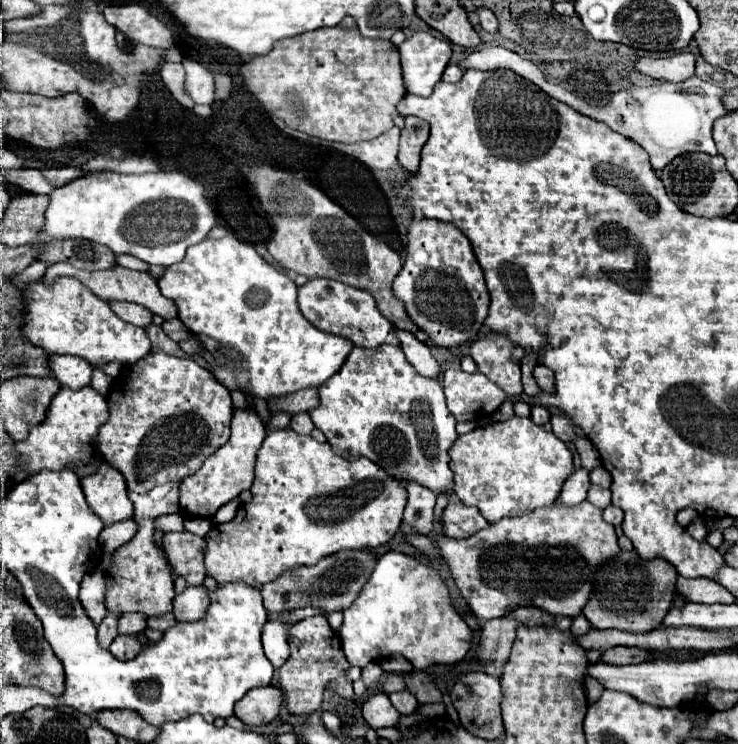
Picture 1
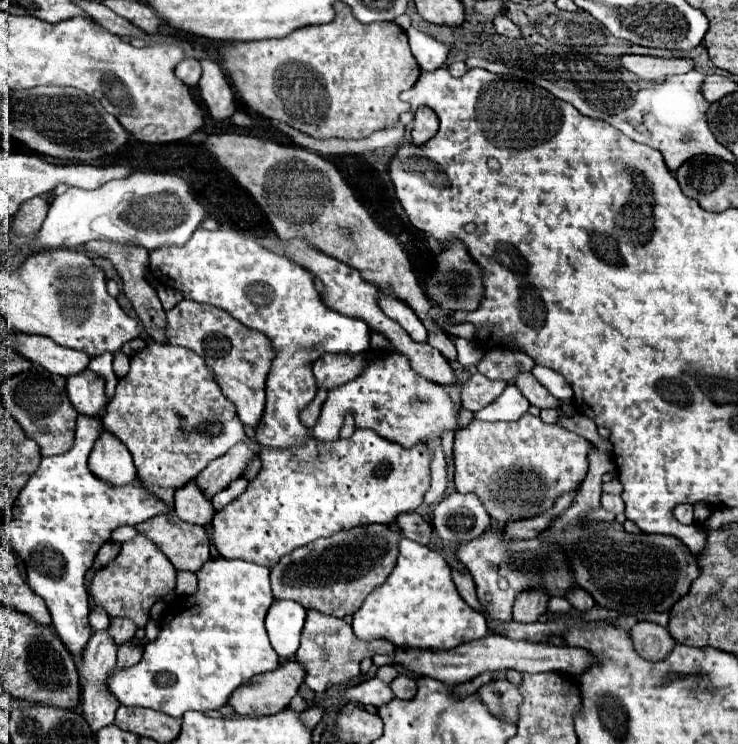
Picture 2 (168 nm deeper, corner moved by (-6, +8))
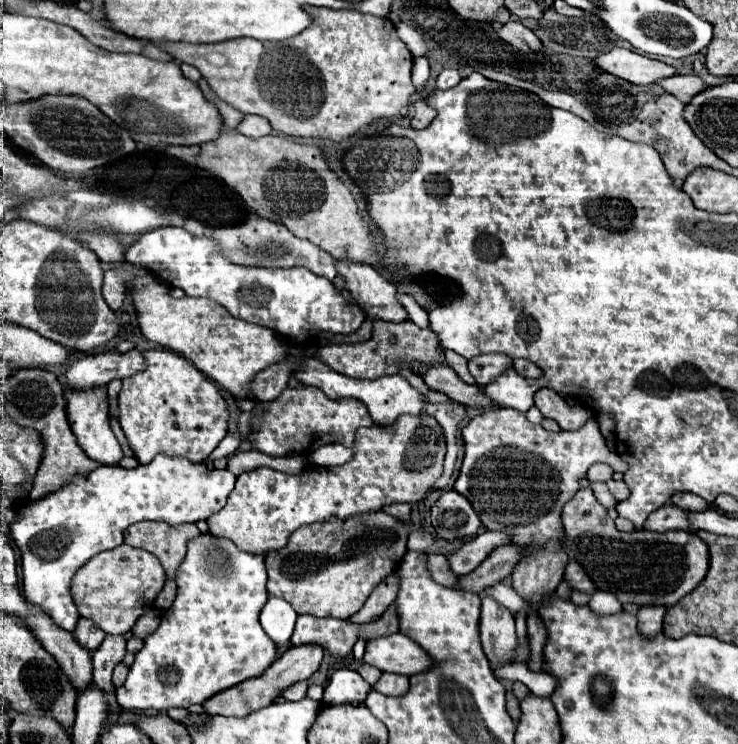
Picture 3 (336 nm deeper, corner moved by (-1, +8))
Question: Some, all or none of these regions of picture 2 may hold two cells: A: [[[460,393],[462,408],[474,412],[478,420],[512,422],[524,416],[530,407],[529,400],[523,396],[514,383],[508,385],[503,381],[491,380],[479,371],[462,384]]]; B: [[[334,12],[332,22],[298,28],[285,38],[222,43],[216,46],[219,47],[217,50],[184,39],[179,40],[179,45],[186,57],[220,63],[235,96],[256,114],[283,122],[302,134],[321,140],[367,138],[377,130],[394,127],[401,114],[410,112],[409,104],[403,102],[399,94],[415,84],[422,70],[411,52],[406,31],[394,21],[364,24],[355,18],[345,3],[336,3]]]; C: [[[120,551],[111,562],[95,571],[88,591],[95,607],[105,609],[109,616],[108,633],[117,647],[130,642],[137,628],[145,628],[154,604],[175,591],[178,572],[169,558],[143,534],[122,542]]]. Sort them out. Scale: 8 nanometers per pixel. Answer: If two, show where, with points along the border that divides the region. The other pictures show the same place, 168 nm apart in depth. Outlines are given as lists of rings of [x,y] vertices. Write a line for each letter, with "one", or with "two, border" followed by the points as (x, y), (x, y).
A: two, border (508, 385), (487, 405), (474, 412)
B: one
C: two, border (110, 619), (113, 617), (128, 617), (138, 627)

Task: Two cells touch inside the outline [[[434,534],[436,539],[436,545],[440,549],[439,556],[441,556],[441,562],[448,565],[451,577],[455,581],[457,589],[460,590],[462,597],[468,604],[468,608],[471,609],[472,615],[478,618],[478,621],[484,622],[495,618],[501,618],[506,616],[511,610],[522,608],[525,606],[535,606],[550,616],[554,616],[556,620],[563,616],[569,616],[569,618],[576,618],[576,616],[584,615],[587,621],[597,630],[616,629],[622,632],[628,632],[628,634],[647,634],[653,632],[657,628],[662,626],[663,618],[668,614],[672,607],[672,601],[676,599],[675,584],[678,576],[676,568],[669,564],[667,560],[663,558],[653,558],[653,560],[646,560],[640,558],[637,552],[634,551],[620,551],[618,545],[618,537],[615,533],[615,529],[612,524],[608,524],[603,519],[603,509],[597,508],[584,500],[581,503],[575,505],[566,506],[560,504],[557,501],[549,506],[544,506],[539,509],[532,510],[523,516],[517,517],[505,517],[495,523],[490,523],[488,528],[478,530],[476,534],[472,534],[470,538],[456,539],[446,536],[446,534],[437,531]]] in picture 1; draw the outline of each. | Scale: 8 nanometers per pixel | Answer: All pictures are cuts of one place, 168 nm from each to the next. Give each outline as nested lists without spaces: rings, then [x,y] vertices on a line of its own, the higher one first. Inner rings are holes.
[[[584,500],[566,506],[557,501],[532,510],[523,516],[505,517],[488,528],[478,530],[470,538],[456,539],[437,531],[434,534],[440,549],[441,562],[448,565],[457,589],[478,621],[506,616],[511,610],[535,606],[556,620],[563,616],[576,618],[589,601],[595,572],[620,552],[618,537],[612,524],[603,519],[603,509]]]
[[[620,551],[595,572],[589,601],[582,615],[597,630],[616,629],[628,634],[647,634],[662,626],[676,599],[678,571],[663,558],[646,560],[637,552]]]

